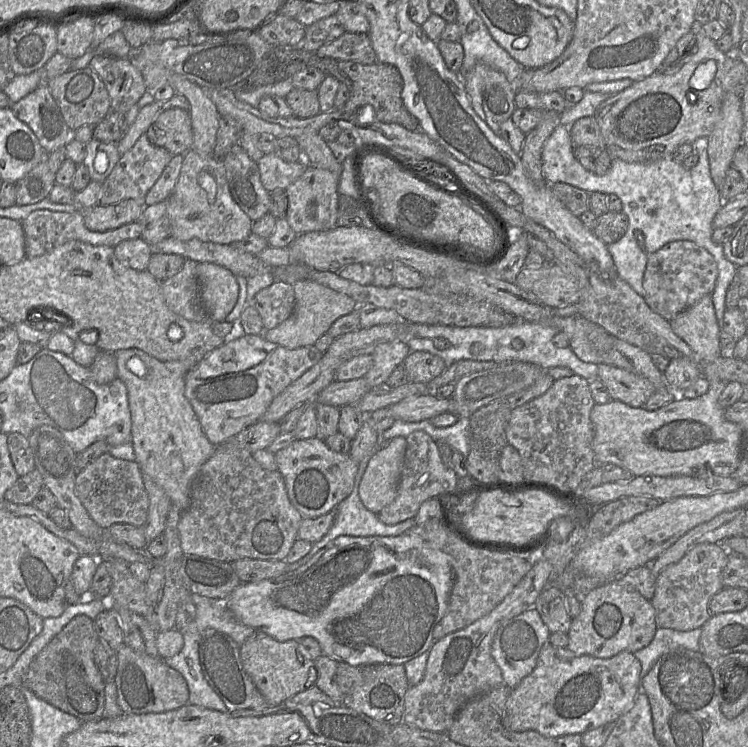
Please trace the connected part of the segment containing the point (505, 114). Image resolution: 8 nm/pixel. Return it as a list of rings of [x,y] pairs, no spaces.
[[[477,63],[462,79],[472,108],[498,135],[500,125],[511,119],[516,109],[516,86],[502,72],[483,63]]]

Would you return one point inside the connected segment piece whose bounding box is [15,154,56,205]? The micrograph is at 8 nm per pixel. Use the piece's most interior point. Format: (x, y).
(35, 186)

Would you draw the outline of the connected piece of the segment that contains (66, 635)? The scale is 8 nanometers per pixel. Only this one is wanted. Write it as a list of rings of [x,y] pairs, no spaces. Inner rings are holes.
[[[77,615],[32,659],[22,686],[40,699],[83,722],[103,716],[105,680],[94,661],[98,635],[93,620]]]

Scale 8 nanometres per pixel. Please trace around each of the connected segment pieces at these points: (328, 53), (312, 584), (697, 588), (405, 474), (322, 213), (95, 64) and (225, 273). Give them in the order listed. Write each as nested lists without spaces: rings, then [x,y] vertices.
[[[344,32],[340,37],[315,51],[319,57],[351,60],[365,65],[377,62],[376,54],[366,33]]]
[[[411,533],[399,536],[354,537],[339,536],[320,549],[308,562],[295,570],[276,577],[253,583],[241,583],[225,599],[228,609],[242,624],[260,631],[273,639],[284,642],[300,640],[304,637],[315,638],[322,650],[322,655],[351,666],[371,664],[402,664],[430,650],[434,643],[433,632],[436,625],[445,615],[453,585],[453,570],[450,557]]]
[[[722,543],[694,546],[677,563],[665,567],[657,576],[655,592],[650,600],[655,609],[657,628],[690,631],[701,628],[711,614],[709,602],[722,588],[722,571],[727,564],[728,550]]]
[[[416,430],[406,437],[407,449],[397,495],[392,503],[384,507],[378,519],[386,525],[395,525],[410,518],[415,518],[421,504],[432,498],[449,498],[457,488],[457,475],[452,468],[442,462],[436,442],[430,435]]]
[[[308,165],[303,175],[286,188],[285,192],[288,198],[286,220],[297,235],[325,231],[336,226],[338,183],[338,174]]]
[[[94,55],[88,67],[103,81],[111,99],[111,111],[125,115],[146,92],[141,72],[128,57]]]
[[[199,263],[196,268],[201,304],[209,319],[223,322],[234,308],[239,286],[228,269],[213,263]]]

